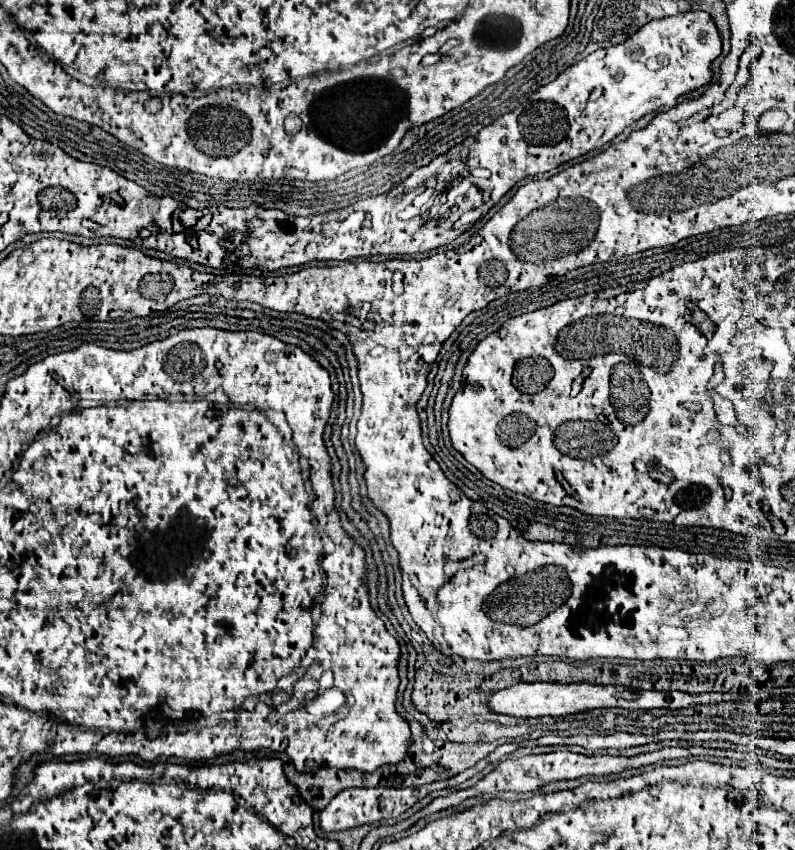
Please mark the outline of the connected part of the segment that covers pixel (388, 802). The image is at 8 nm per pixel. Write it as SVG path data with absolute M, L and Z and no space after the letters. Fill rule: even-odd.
M350 788L342 790L342 794L334 796L330 804L320 812L320 828L324 832L338 832L338 830L350 830L364 824L374 824L378 820L396 818L404 814L410 806L414 806L418 800L422 800L422 794L418 794L418 788L406 788L404 792L388 790L388 788ZM412 790L412 792L408 792Z

